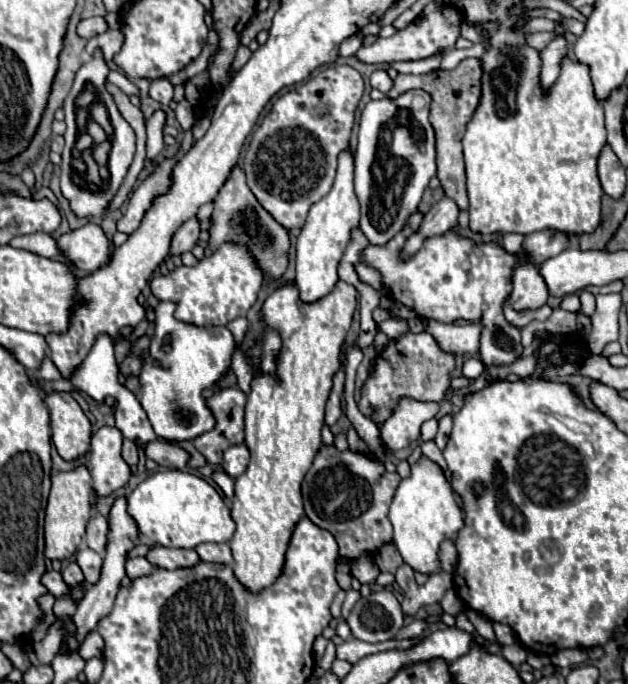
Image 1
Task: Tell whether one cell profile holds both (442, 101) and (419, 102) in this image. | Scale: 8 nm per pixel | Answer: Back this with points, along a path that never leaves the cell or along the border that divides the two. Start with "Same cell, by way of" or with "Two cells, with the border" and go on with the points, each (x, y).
Two cells, with the border (386, 96), (389, 99), (394, 99), (413, 89), (423, 89), (423, 91), (431, 95), (432, 105), (429, 121), (433, 126), (436, 139), (436, 176)

